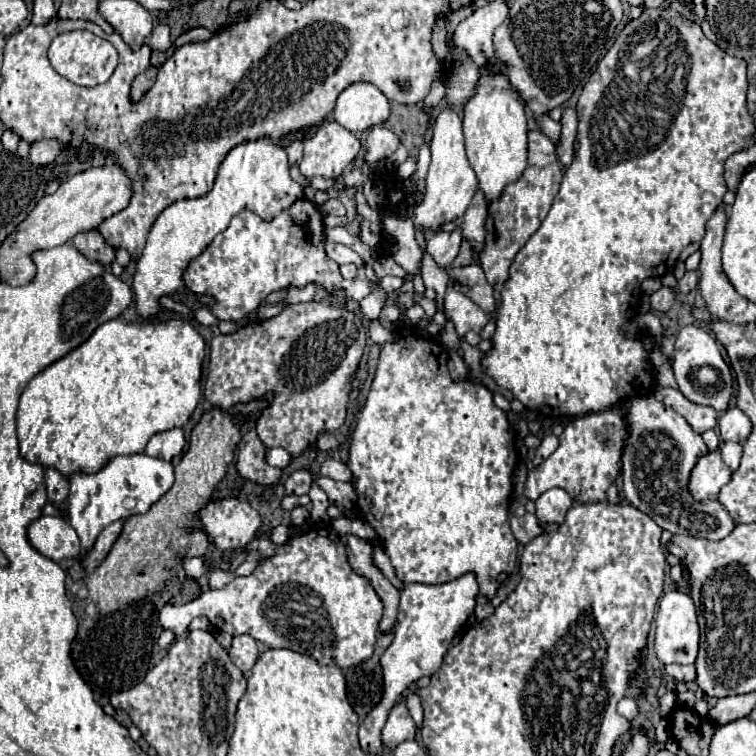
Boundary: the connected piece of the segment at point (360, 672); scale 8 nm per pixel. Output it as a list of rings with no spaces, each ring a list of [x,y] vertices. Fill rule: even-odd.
[[[392,633],[378,635],[374,655],[368,661],[344,671],[346,685],[348,685],[348,699],[360,719],[364,719],[368,711],[382,697],[382,673],[378,661],[390,643],[392,643]]]

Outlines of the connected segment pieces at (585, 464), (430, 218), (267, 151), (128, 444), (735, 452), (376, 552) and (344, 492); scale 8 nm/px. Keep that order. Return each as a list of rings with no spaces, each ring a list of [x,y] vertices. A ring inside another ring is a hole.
[[[608,409],[602,413],[590,413],[572,419],[560,435],[558,449],[546,461],[530,469],[524,489],[526,499],[536,501],[544,491],[560,487],[578,503],[606,501],[606,489],[620,473],[620,449],[624,447],[622,417],[624,409]]]
[[[450,105],[444,107],[436,117],[430,151],[432,151],[432,161],[430,161],[430,169],[428,169],[428,177],[426,177],[426,195],[424,195],[424,201],[414,209],[412,221],[416,227],[438,231],[438,227],[442,223],[454,221],[456,217],[464,215],[466,207],[470,205],[470,201],[478,189],[476,173],[470,167],[470,161],[468,161],[466,149],[464,149],[462,119]]]
[[[270,137],[236,145],[222,161],[214,187],[204,197],[174,201],[152,225],[132,283],[138,313],[142,317],[150,317],[160,311],[158,297],[172,295],[184,285],[182,271],[188,267],[188,261],[198,257],[208,243],[228,227],[230,219],[238,211],[248,207],[256,215],[272,219],[302,195],[302,185],[290,179],[288,153],[282,145],[274,143]]]
[[[122,317],[118,319],[110,319],[106,323],[102,323],[80,347],[72,349],[68,355],[64,355],[62,359],[54,361],[52,365],[48,365],[46,369],[42,369],[24,389],[22,397],[20,397],[20,407],[16,413],[16,423],[18,423],[18,441],[20,441],[20,453],[24,459],[32,461],[32,463],[42,463],[44,467],[54,467],[60,473],[64,473],[66,477],[76,473],[76,471],[84,471],[84,473],[96,473],[100,471],[112,457],[116,455],[132,455],[132,453],[142,453],[148,439],[160,431],[168,431],[174,427],[182,427],[192,411],[196,409],[200,397],[202,397],[202,387],[200,387],[200,377],[202,377],[202,361],[204,361],[206,353],[204,353],[204,339],[202,335],[184,319],[168,319],[168,321],[130,321],[126,323]]]
[[[728,441],[728,443],[724,443],[724,445],[720,447],[720,453],[722,453],[724,463],[726,463],[732,471],[736,471],[736,469],[740,467],[740,459],[742,459],[742,445],[740,445],[740,443]]]
[[[374,541],[374,545],[372,545],[372,559],[374,559],[374,565],[384,573],[384,577],[386,577],[394,587],[402,589],[402,581],[398,581],[392,565],[390,565],[390,559],[386,557],[386,553],[382,551],[382,547],[380,547],[376,541]]]
[[[318,477],[318,487],[322,491],[326,491],[326,495],[342,507],[350,509],[356,503],[356,493],[354,493],[350,483],[338,483],[338,481],[332,481],[332,479],[326,479],[326,477]]]

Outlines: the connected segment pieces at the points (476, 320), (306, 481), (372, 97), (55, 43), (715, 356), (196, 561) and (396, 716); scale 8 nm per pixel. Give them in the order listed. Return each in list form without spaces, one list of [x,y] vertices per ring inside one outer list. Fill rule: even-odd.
[[[454,287],[446,289],[444,315],[446,315],[446,319],[450,319],[454,323],[456,333],[460,337],[464,337],[468,331],[480,333],[484,329],[484,325],[488,323],[488,315],[472,299],[468,299],[464,293],[456,291]]]
[[[294,471],[288,477],[288,481],[284,483],[284,487],[286,487],[288,495],[306,495],[314,481],[316,481],[316,475],[312,475],[312,473],[308,473],[308,471]]]
[[[352,83],[346,87],[332,111],[334,121],[346,127],[352,133],[366,131],[374,125],[380,125],[390,115],[390,103],[386,95],[372,83]]]
[[[86,30],[60,33],[58,37],[54,37],[48,49],[48,59],[50,59],[50,65],[56,69],[56,73],[84,87],[96,87],[100,83],[106,83],[118,65],[116,49],[108,41]]]
[[[686,325],[684,329],[680,329],[676,339],[676,351],[672,357],[672,367],[674,367],[676,383],[686,399],[690,399],[692,403],[710,405],[716,411],[724,411],[728,407],[728,401],[732,397],[732,375],[730,375],[730,367],[724,363],[720,355],[720,347],[716,339],[712,339],[710,333],[706,333],[698,325]]]
[[[192,557],[188,561],[184,561],[184,569],[186,569],[186,577],[198,581],[204,575],[204,563],[200,557]]]
[[[404,701],[396,703],[388,715],[388,721],[382,729],[382,741],[386,747],[394,749],[398,743],[416,737],[416,723],[410,717],[410,711]]]

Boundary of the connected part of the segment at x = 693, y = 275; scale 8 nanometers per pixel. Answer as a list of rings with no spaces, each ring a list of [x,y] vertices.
[[[688,271],[688,273],[678,281],[678,289],[680,289],[682,293],[688,293],[688,291],[696,289],[696,285],[698,285],[698,273],[696,273],[696,271]]]

